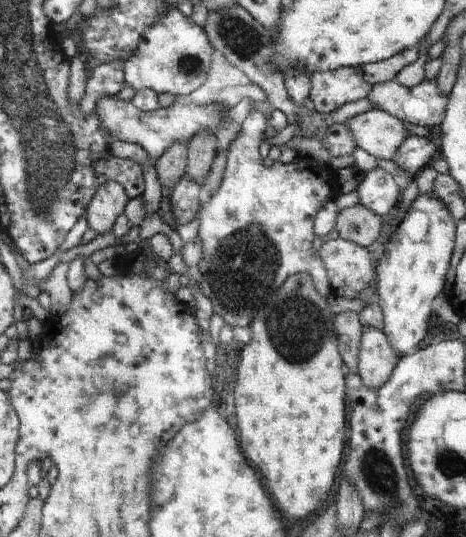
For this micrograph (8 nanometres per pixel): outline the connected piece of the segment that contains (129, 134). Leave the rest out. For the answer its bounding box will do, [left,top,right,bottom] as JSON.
[94,95,223,166]

